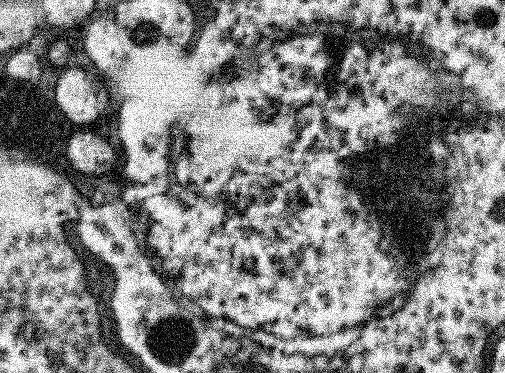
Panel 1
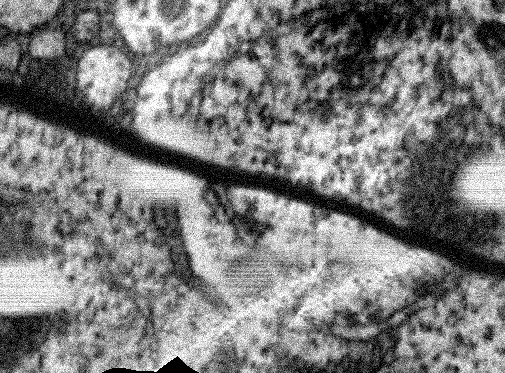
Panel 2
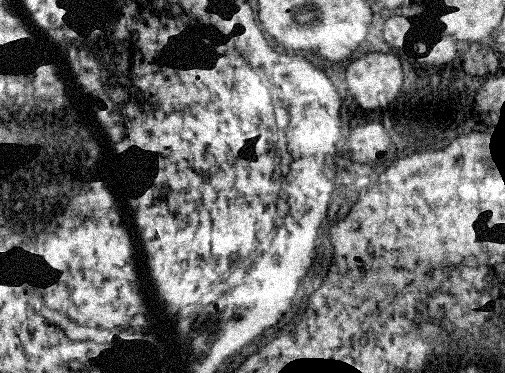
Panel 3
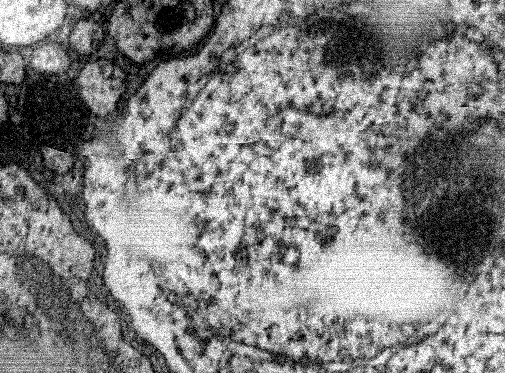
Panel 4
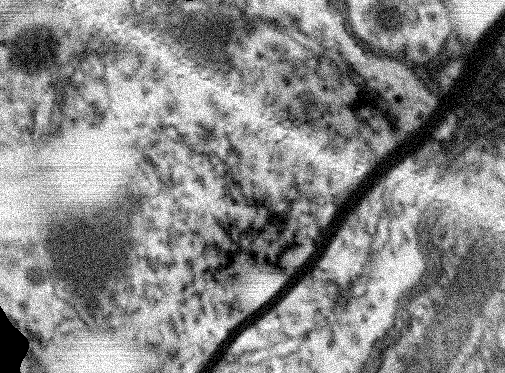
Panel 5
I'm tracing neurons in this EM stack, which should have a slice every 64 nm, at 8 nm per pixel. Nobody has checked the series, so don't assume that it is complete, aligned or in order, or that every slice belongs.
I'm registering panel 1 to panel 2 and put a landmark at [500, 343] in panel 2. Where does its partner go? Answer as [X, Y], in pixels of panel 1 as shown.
[464, 357]

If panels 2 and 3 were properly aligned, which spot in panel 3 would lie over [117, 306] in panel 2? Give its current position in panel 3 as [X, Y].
[356, 358]

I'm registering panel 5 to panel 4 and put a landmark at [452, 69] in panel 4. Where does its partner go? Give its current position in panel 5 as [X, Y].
[118, 86]

